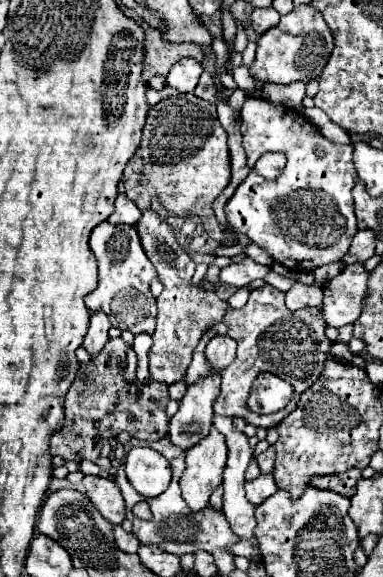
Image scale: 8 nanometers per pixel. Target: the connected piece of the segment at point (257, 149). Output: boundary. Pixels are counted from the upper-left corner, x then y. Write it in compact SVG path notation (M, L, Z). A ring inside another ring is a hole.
M248 98L244 102L240 122L250 174L224 206L228 224L238 234L252 238L252 242L292 272L340 262L358 230L352 202L356 180L352 144L336 146L328 142L306 116L262 98ZM316 148L322 148L324 156ZM266 152L282 152L288 158L284 172L274 180L266 180L254 172L256 160Z

